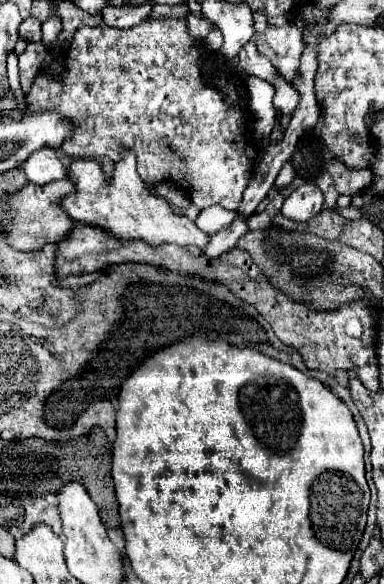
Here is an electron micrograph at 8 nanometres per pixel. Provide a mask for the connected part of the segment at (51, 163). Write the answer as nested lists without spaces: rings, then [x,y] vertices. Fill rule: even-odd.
[[[42,147],[35,151],[25,163],[23,169],[31,183],[35,185],[47,185],[51,181],[67,177],[67,169],[59,161],[57,153],[51,151],[50,147]]]

